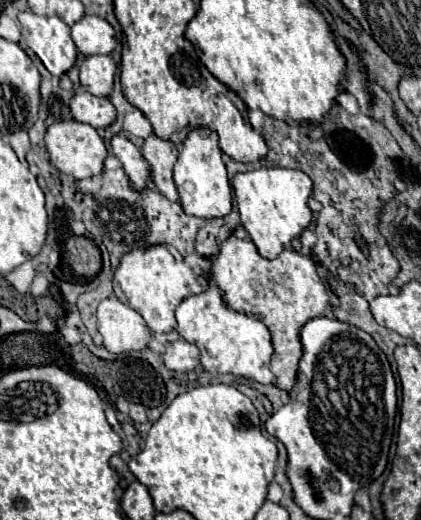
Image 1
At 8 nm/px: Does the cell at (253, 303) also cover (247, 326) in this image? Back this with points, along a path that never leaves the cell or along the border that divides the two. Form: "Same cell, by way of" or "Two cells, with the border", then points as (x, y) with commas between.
Two cells, with the border (225, 302), (230, 309), (245, 313), (250, 317), (256, 317), (258, 321), (262, 321), (268, 327), (272, 340)

